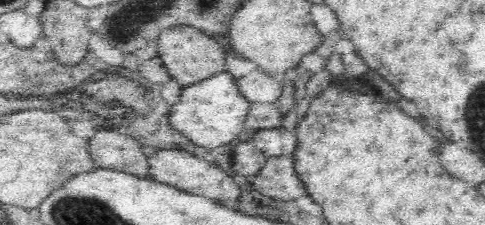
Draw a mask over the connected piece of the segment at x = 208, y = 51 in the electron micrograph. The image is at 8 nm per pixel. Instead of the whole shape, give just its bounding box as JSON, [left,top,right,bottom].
[157,25,226,87]

